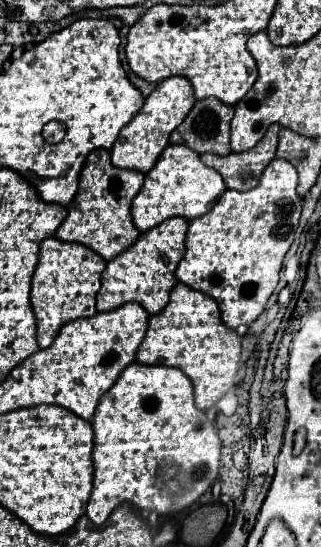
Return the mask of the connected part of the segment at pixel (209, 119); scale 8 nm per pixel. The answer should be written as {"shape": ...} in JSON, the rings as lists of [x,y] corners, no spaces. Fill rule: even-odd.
{"shape":[[[218,98],[196,100],[184,122],[172,132],[170,144],[186,144],[198,154],[230,154],[230,120],[234,108]]]}

